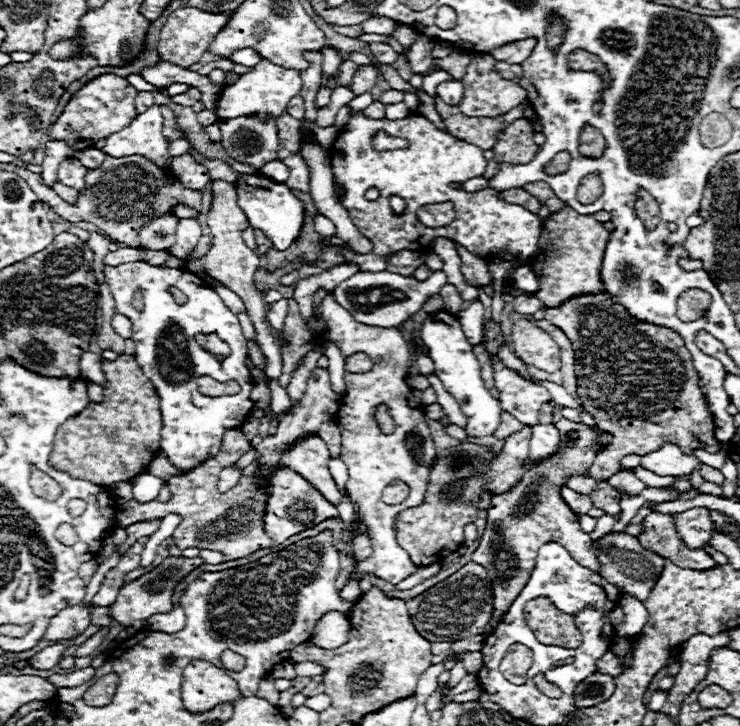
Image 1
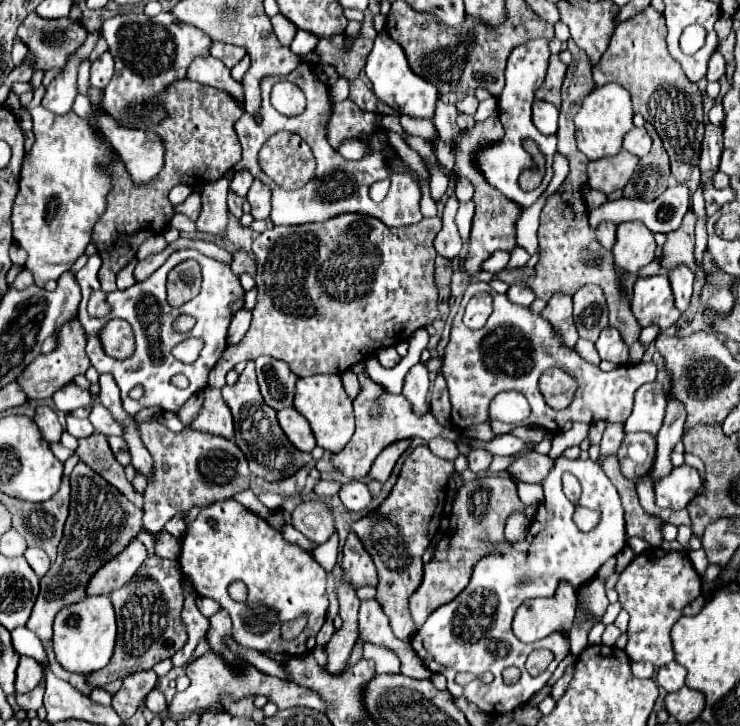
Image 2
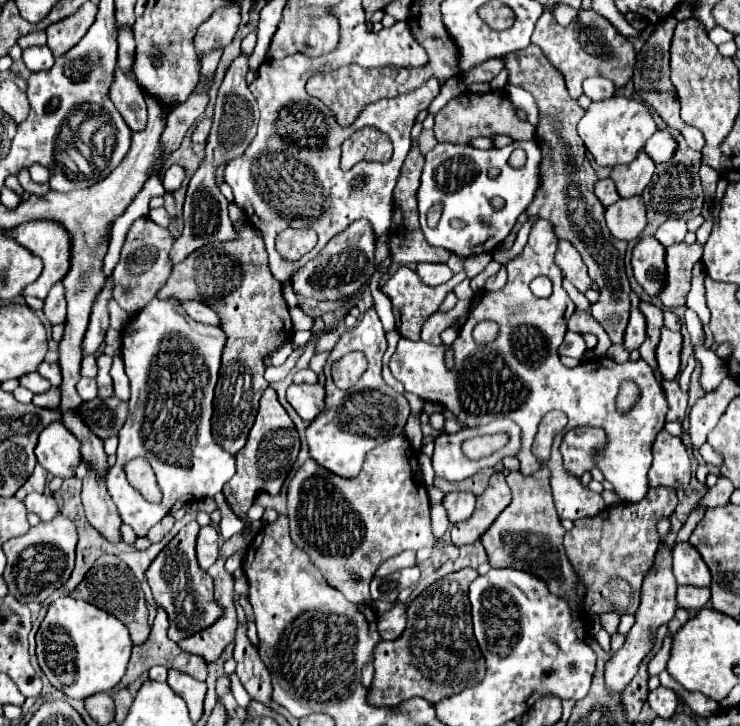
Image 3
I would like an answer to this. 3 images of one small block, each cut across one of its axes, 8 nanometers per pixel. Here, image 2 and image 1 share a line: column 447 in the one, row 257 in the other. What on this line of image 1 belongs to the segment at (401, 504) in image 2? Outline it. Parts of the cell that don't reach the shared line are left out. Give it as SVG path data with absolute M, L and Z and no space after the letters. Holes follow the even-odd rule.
M454 242L456 244L456 250L458 250L458 254L460 254L460 260L462 260L462 266L460 266L460 270L462 270L462 276L464 276L464 280L468 282L468 284L472 284L472 286L486 286L486 284L492 284L492 274L488 272L488 260L490 260L490 256L486 256L486 258L482 258L482 256L476 256L476 254L472 254L472 252L468 252L464 246L460 246L458 242Z

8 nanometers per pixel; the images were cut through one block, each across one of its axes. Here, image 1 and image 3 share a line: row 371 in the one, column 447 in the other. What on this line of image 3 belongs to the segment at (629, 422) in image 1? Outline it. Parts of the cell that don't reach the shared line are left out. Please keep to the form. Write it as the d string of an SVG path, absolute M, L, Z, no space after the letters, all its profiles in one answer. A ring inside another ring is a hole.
M462 568L440 578L406 604L406 630L402 636L394 642L380 642L374 648L372 706L398 706L412 696L422 696L434 704L484 678L486 664L472 634L470 620L468 586L474 578L478 578L474 568Z

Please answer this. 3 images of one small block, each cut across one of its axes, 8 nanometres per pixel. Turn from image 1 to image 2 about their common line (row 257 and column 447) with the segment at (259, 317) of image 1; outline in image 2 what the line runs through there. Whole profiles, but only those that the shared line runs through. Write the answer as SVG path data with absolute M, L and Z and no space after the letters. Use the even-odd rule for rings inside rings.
M452 196L444 208L444 216L442 216L442 230L438 232L436 240L434 240L434 248L440 256L444 258L454 258L460 254L462 250L462 238L458 234L458 228L456 228L456 222L454 222L454 216L456 216L456 210L458 210L458 200L456 196Z

